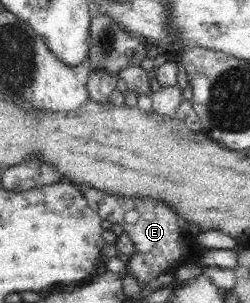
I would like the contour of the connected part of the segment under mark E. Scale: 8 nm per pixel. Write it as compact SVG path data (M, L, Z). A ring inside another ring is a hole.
M75 182L75 187L86 194L87 204L103 221L110 222L117 231L127 233L134 242L134 252L128 255L126 274L137 279L139 287L153 283L165 271L173 272L175 266L197 264L199 244L195 237L187 232L187 223L165 204L156 204L153 200L138 200L131 197L116 197L89 189Z

